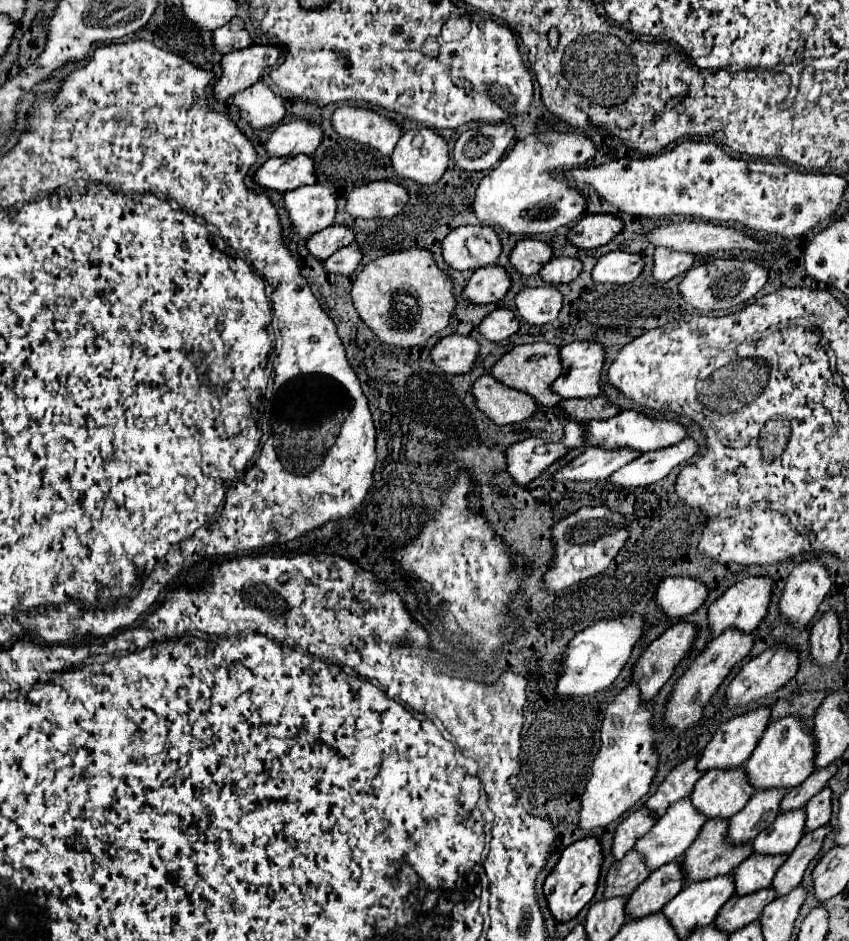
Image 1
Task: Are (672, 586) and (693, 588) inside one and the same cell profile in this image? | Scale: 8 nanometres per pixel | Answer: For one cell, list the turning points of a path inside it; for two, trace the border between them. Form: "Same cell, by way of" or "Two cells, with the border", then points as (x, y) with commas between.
Same cell, by way of (683, 588)

